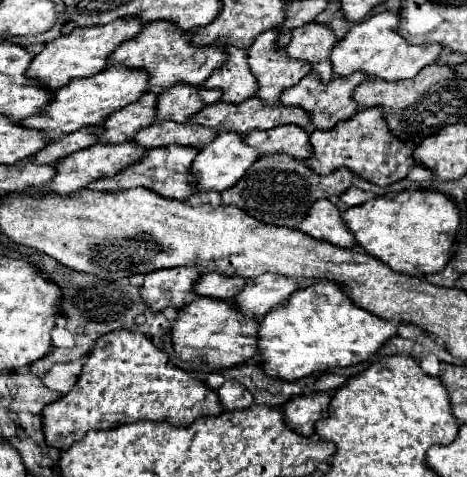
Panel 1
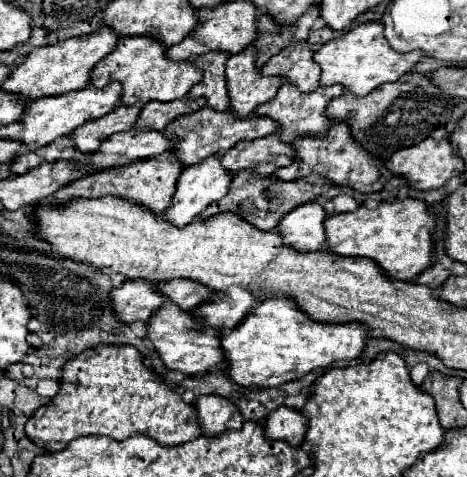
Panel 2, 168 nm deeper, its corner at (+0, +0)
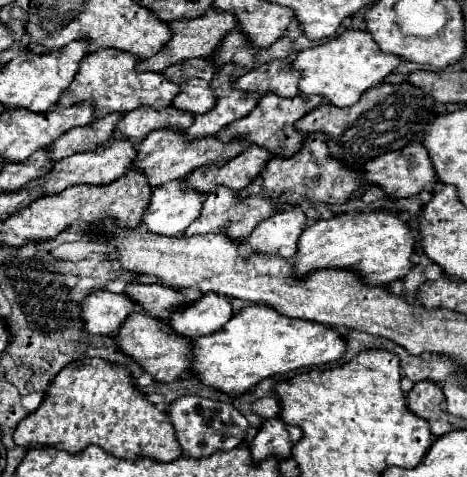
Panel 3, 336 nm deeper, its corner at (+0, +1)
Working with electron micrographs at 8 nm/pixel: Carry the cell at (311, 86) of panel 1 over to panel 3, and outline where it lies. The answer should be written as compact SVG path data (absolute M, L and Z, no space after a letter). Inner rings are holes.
M261 96L257 106L251 110L251 114L247 114L245 118L231 122L229 126L225 126L221 132L215 134L215 138L219 138L221 142L231 142L231 140L245 140L247 144L255 144L261 146L265 150L269 150L273 156L293 156L295 148L299 148L303 134L299 134L293 124L303 118L305 114L309 114L313 108L317 108L323 102L321 96L295 96L295 98L281 98L281 96ZM293 138L293 140L291 140ZM275 150L285 150L285 152L275 152Z

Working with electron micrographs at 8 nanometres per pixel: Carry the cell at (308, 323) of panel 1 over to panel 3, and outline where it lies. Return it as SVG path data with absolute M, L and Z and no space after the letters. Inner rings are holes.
M255 304L233 314L231 320L217 332L193 340L191 370L203 386L211 386L229 396L241 396L267 376L335 362L343 354L345 340L341 340L341 336L327 326L293 320L281 316L269 306Z

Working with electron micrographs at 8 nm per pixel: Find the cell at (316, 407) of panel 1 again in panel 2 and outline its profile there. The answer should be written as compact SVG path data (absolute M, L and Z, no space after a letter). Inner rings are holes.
M281 405L273 413L269 413L265 421L265 437L267 439L283 439L291 445L301 445L307 433L309 419L293 407Z

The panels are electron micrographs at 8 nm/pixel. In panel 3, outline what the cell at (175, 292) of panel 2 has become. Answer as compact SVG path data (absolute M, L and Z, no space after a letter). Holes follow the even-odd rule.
M131 282L125 288L125 296L137 302L145 314L157 320L165 320L173 314L173 308L183 304L183 294L169 286Z

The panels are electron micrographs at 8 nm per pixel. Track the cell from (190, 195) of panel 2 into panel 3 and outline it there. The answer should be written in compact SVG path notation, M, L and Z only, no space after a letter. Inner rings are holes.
M181 180L173 184L165 184L161 188L153 188L149 206L141 218L141 224L145 224L147 232L159 234L159 236L179 236L185 232L185 228L199 216L201 204L205 196L197 196L197 192L181 192Z

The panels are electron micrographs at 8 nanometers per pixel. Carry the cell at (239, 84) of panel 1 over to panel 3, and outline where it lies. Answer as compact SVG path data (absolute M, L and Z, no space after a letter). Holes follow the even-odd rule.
M191 58L185 62L177 62L163 70L163 74L179 86L179 94L173 98L171 106L191 112L205 114L213 108L213 94L209 92L209 80L217 68L205 58Z

